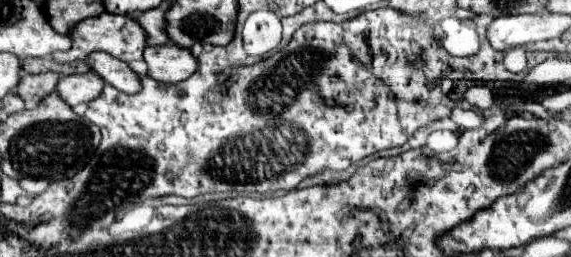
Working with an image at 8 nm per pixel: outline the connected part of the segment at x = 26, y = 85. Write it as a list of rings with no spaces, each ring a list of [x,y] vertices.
[[[45,72],[45,74],[23,74],[21,84],[17,86],[17,94],[21,94],[21,98],[25,102],[33,100],[33,102],[41,102],[45,96],[49,96],[59,82],[61,76],[57,76],[55,72]]]

